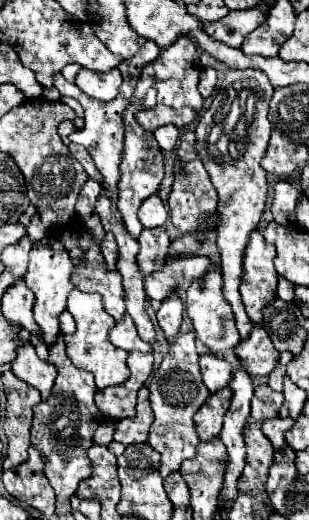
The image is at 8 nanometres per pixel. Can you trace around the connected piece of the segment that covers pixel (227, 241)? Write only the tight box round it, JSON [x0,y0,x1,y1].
[198,69,274,339]

